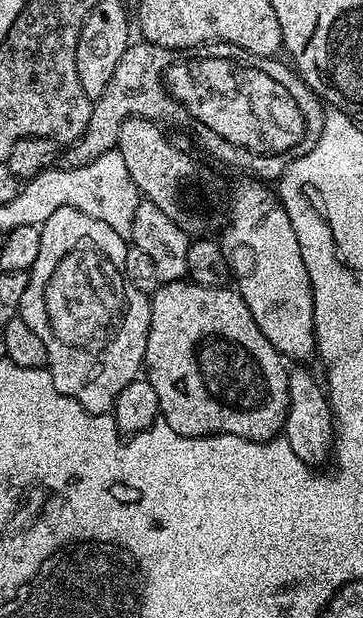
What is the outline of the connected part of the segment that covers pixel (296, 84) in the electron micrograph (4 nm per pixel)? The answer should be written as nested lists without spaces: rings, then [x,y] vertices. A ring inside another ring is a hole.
[[[139,40],[128,46],[125,56],[121,56],[121,61],[117,63],[117,69],[114,70],[113,77],[110,78],[105,88],[105,93],[94,99],[87,131],[83,133],[78,142],[70,143],[64,149],[67,150],[64,154],[62,151],[62,165],[68,169],[81,168],[82,165],[97,160],[102,153],[116,149],[119,129],[124,120],[148,113],[147,106],[143,103],[147,98],[147,93],[159,94],[164,90],[172,96],[175,93],[175,80],[181,82],[183,72],[189,68],[189,64],[193,66],[195,62],[211,62],[211,60],[231,62],[235,64],[235,70],[239,68],[245,70],[245,64],[265,70],[271,78],[277,78],[277,82],[283,82],[285,86],[291,88],[291,92],[295,92],[295,96],[299,96],[301,106],[297,106],[297,112],[299,112],[301,122],[313,120],[313,124],[301,124],[301,130],[323,130],[324,103],[318,94],[304,84],[302,77],[286,61],[285,63],[278,62],[280,60],[278,57],[262,58],[245,48],[231,46],[227,42],[208,42],[205,46],[190,46],[188,50],[174,50],[164,46],[154,46],[153,43],[146,40]]]

